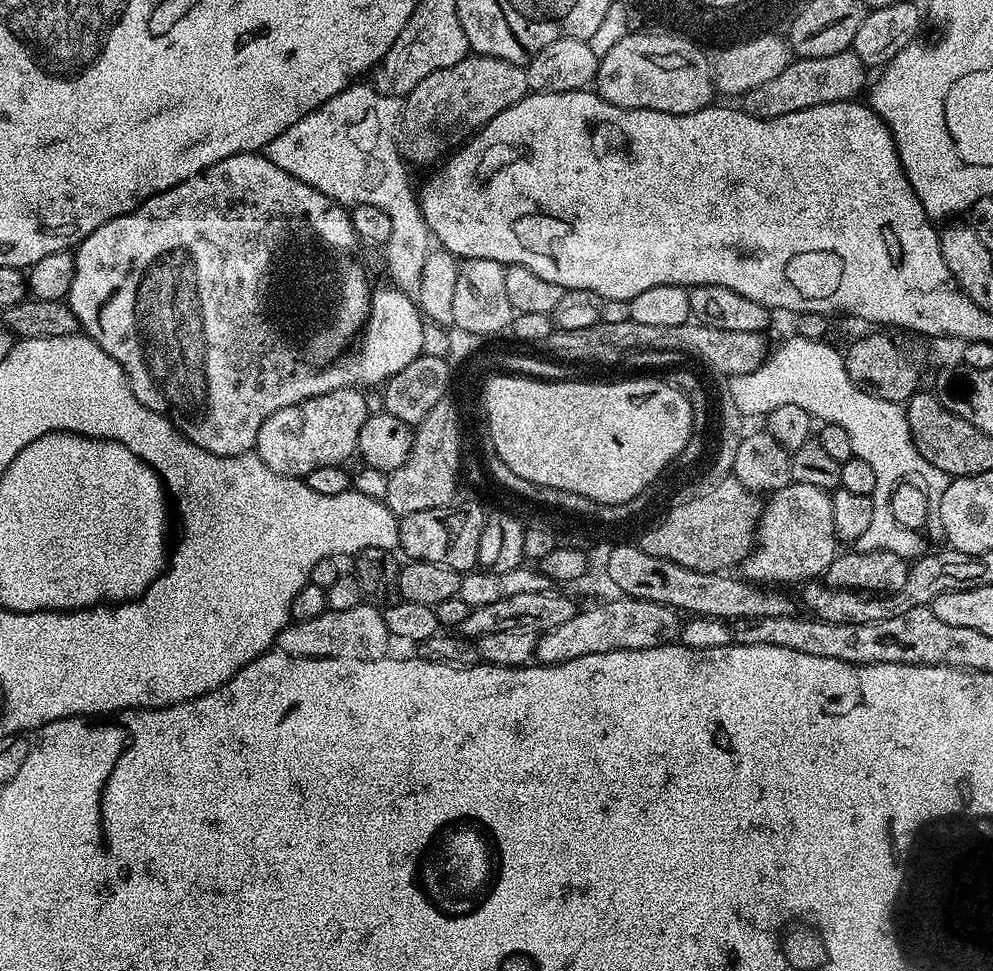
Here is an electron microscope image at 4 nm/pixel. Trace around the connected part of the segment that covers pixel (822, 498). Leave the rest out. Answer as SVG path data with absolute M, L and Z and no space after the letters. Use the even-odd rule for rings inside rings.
M793 482L771 493L767 500L760 514L758 543L742 561L743 579L766 586L788 586L784 584L823 577L838 554L831 495L818 486Z

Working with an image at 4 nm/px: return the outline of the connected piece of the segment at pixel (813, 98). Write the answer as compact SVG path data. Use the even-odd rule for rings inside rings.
M851 50L831 54L829 57L796 58L786 66L786 70L782 70L782 74L744 93L742 108L751 116L769 120L778 118L782 114L794 114L798 110L806 110L810 106L818 106L826 102L854 100L861 95L860 91L861 93L865 91L864 73L866 73L866 67Z

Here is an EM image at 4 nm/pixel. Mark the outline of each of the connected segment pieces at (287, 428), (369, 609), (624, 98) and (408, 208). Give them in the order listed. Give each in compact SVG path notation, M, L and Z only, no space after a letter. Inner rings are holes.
M343 388L294 406L282 406L282 410L270 414L266 422L262 422L262 430L258 430L256 455L283 476L303 478L310 470L318 470L322 466L344 466L351 456L358 452L358 434L362 434L362 426L370 415L368 400L359 388Z
M361 602L354 610L326 611L318 618L289 622L276 635L275 647L287 656L342 658L343 660L378 660L385 655L390 637L383 611L377 605Z
M629 31L600 57L594 91L619 108L645 108L666 114L690 114L713 103L714 85L709 57L704 57L684 34Z
M354 83L349 88L343 88L337 96L330 98L320 108L307 112L301 120L294 122L294 126L290 126L290 130L282 130L278 138L269 142L266 155L270 162L274 162L274 166L286 170L286 174L306 182L314 190L322 190L322 194L340 204L365 204L378 206L378 210L386 210L392 223L392 233L390 242L382 249L382 255L385 256L384 264L388 267L388 276L392 279L389 281L402 291L414 294L420 289L422 282L422 266L425 265L430 251L430 233L417 193L414 188L412 192L412 184L404 173L405 161L396 146L401 107L401 101L397 97L377 92L371 83Z

